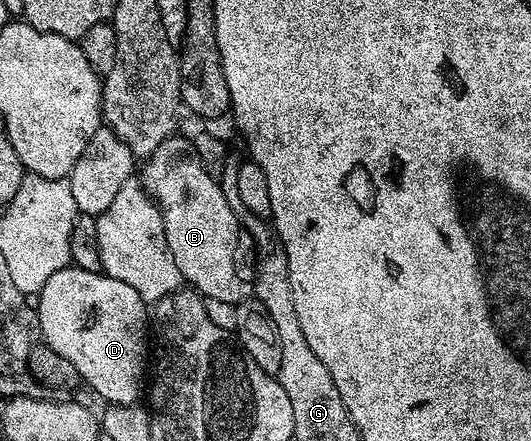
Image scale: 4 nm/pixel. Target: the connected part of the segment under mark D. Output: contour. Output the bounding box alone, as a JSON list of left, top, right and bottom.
[36,264,148,406]

